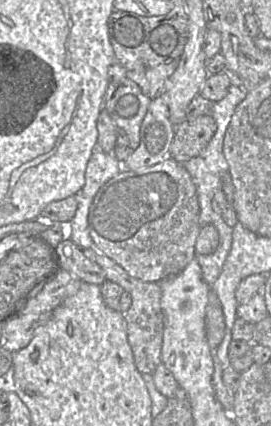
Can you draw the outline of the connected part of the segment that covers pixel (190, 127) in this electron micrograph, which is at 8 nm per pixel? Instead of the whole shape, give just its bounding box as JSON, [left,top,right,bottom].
[170,113,216,163]

